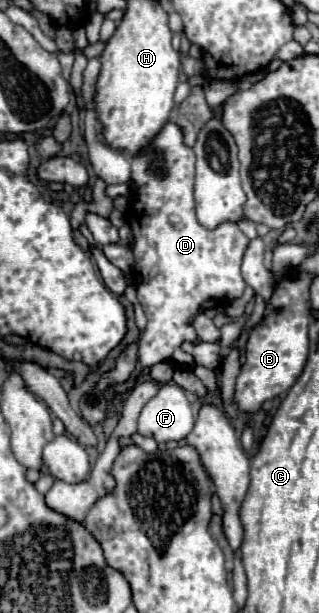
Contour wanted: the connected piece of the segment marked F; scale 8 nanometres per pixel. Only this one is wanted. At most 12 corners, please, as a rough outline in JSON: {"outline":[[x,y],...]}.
{"outline":[[167,382],[143,406],[139,434],[179,442],[195,418],[185,390]]}

